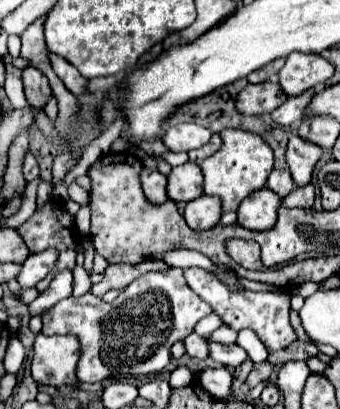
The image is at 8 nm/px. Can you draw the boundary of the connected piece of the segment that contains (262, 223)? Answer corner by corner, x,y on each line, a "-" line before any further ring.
266,187
254,191
238,207
238,225
250,231
268,231
276,225
276,211
280,207
280,197
272,195

